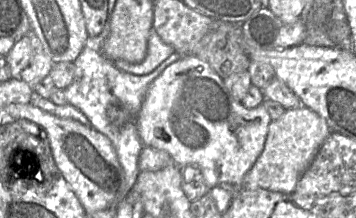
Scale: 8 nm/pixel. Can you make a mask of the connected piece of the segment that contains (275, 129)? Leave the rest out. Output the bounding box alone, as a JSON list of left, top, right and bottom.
[216,106,330,194]

